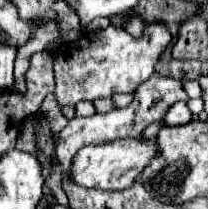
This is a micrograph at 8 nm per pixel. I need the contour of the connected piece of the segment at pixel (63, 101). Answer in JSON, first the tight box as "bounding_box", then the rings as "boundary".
{"bounding_box":[55,24,171,108],"boundary":[[[163,24],[145,26],[145,36],[135,40],[123,28],[105,28],[99,32],[85,32],[75,42],[61,44],[55,52],[55,98],[59,108],[75,106],[81,100],[97,100],[111,94],[135,92],[153,72],[161,52],[171,42],[171,34]]]}

